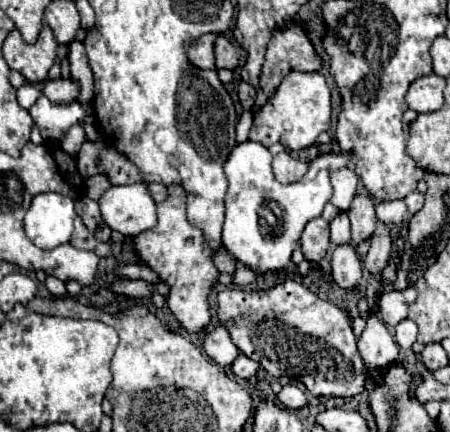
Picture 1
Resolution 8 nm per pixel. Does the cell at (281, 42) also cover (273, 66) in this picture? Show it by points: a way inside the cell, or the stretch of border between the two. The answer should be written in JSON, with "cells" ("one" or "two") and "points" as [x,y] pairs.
{"cells":"one","points":[[272,57]]}

